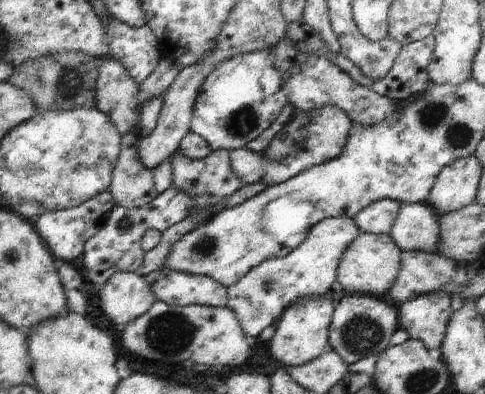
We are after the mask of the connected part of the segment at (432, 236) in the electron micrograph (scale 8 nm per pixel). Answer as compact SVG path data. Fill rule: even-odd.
M427 202L400 203L397 218L388 235L400 251L437 254L438 211Z

